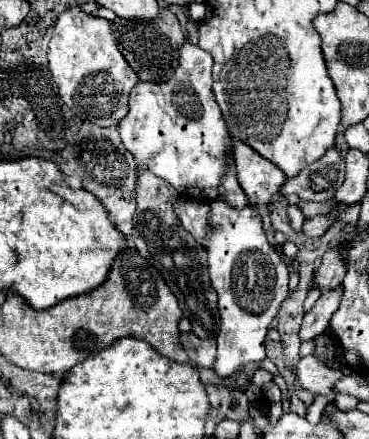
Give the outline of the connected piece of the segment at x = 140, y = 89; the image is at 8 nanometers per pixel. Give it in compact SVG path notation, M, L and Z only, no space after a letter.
M185 43L179 51L179 67L173 79L165 83L139 81L129 93L129 113L117 125L125 149L137 161L137 169L151 171L153 175L169 181L169 185L179 195L199 201L213 201L217 197L217 187L225 173L227 151L233 149L221 109L211 91L211 65L213 59L207 51L197 45Z

